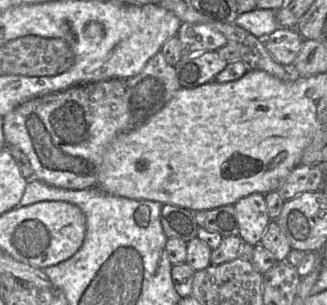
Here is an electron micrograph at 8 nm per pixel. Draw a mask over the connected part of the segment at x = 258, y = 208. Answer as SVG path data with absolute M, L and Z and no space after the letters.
M253 193L241 198L235 204L239 226L238 236L252 246L260 241L271 222L268 215L265 194Z

